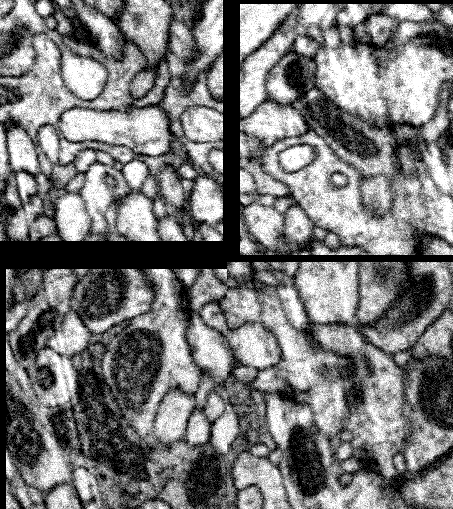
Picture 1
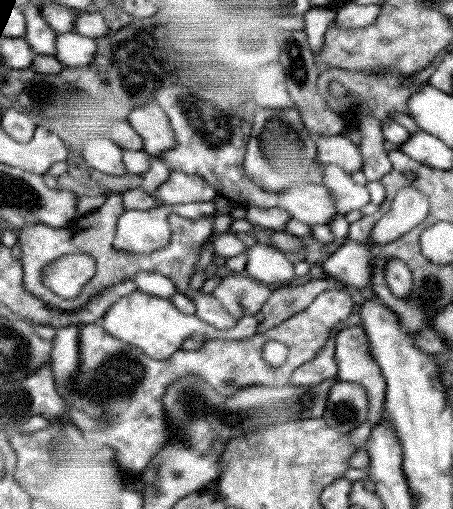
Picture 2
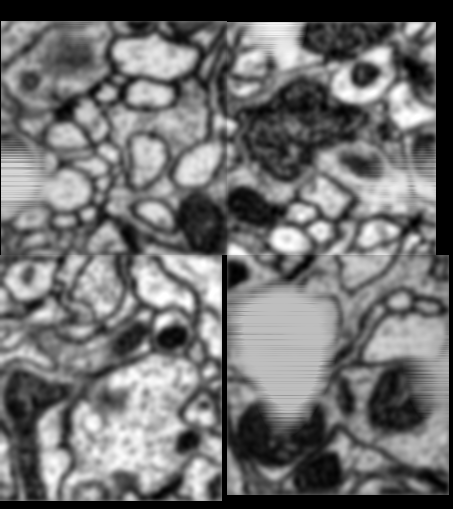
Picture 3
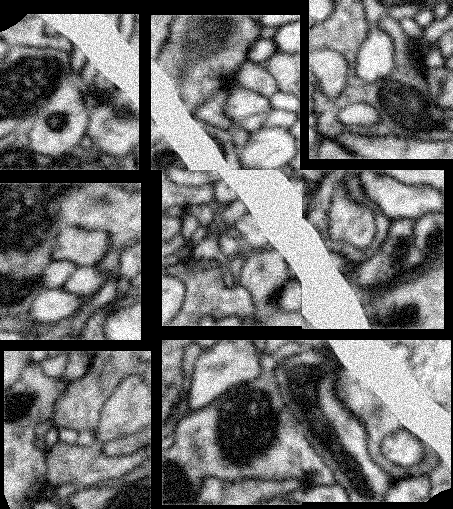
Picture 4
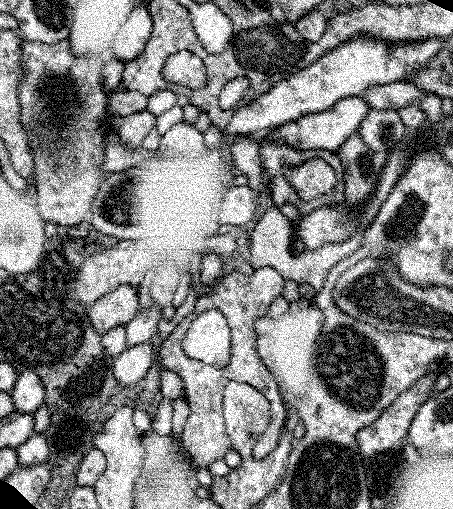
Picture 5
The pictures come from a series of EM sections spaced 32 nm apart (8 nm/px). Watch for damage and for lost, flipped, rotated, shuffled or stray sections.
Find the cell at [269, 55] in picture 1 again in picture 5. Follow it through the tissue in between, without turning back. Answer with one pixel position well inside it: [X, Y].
[329, 131]

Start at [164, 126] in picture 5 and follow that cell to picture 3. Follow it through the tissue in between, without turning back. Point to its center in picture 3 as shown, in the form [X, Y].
[95, 166]

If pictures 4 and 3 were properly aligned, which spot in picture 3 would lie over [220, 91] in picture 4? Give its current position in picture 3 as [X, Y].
[53, 114]

